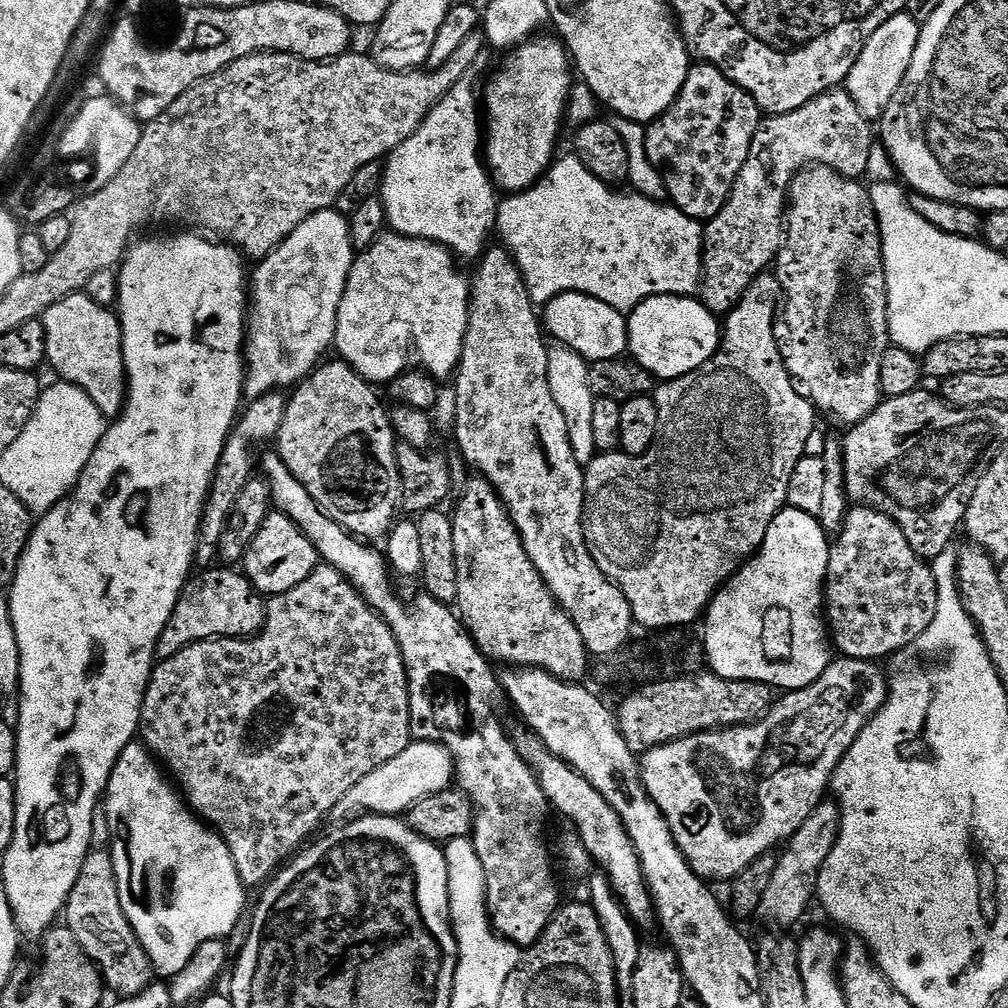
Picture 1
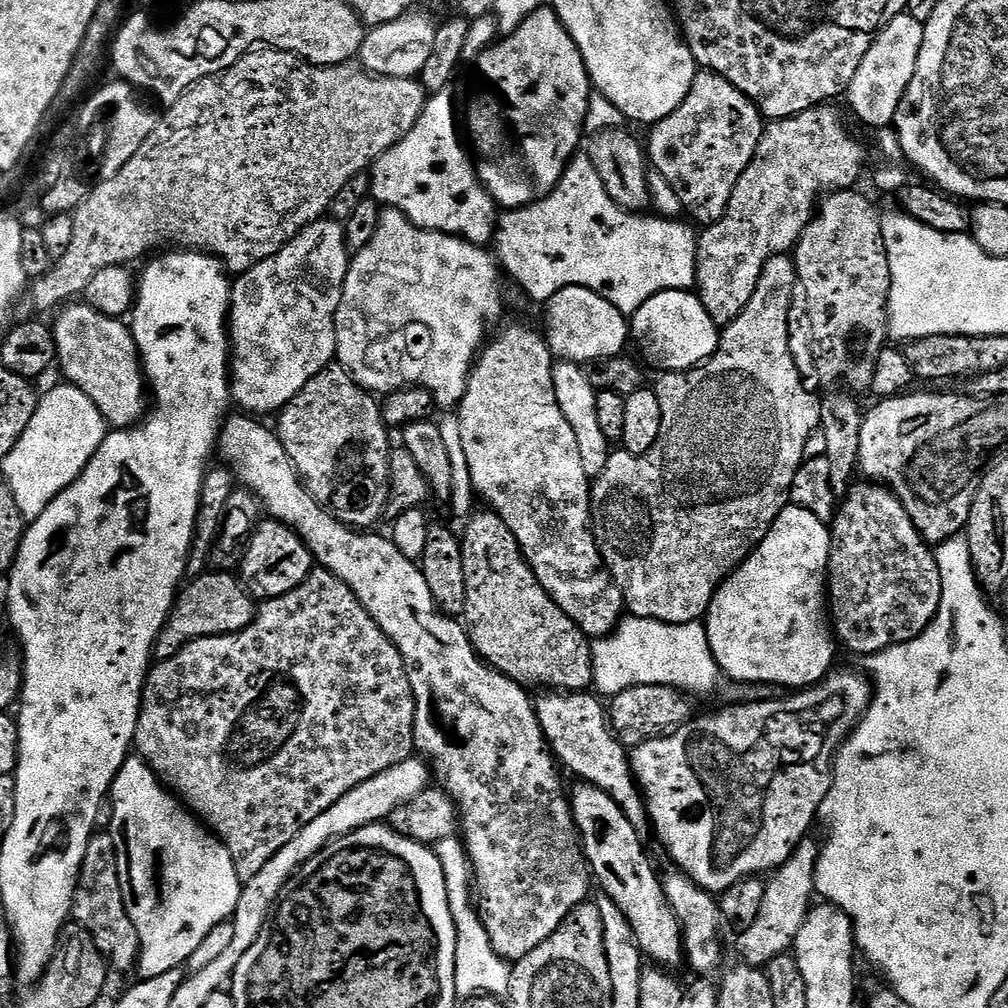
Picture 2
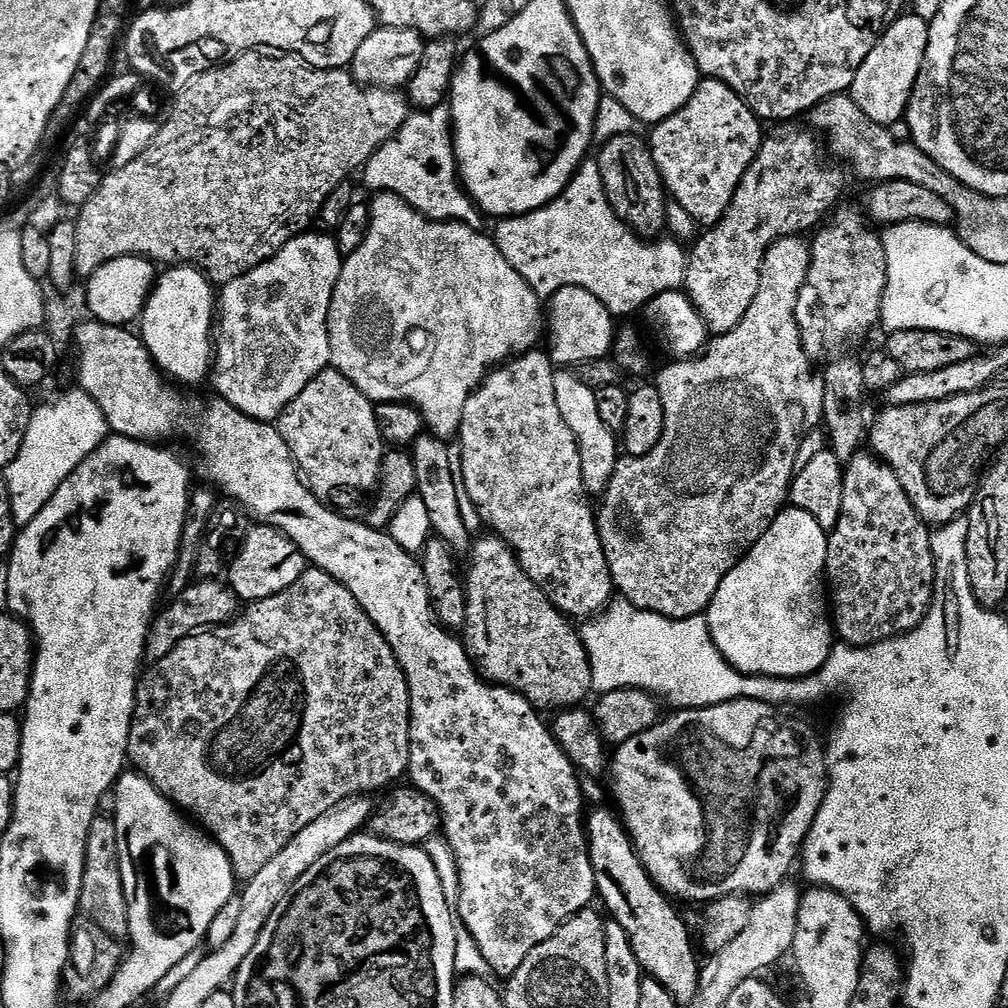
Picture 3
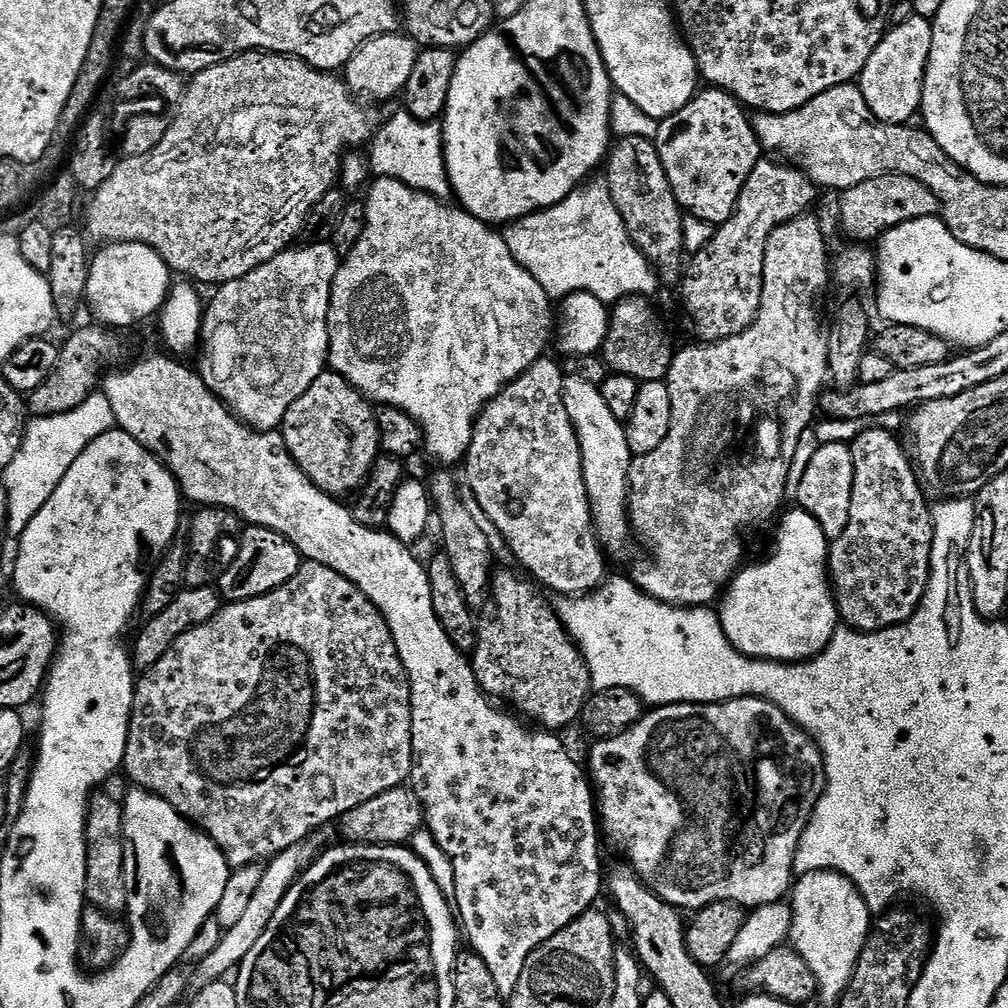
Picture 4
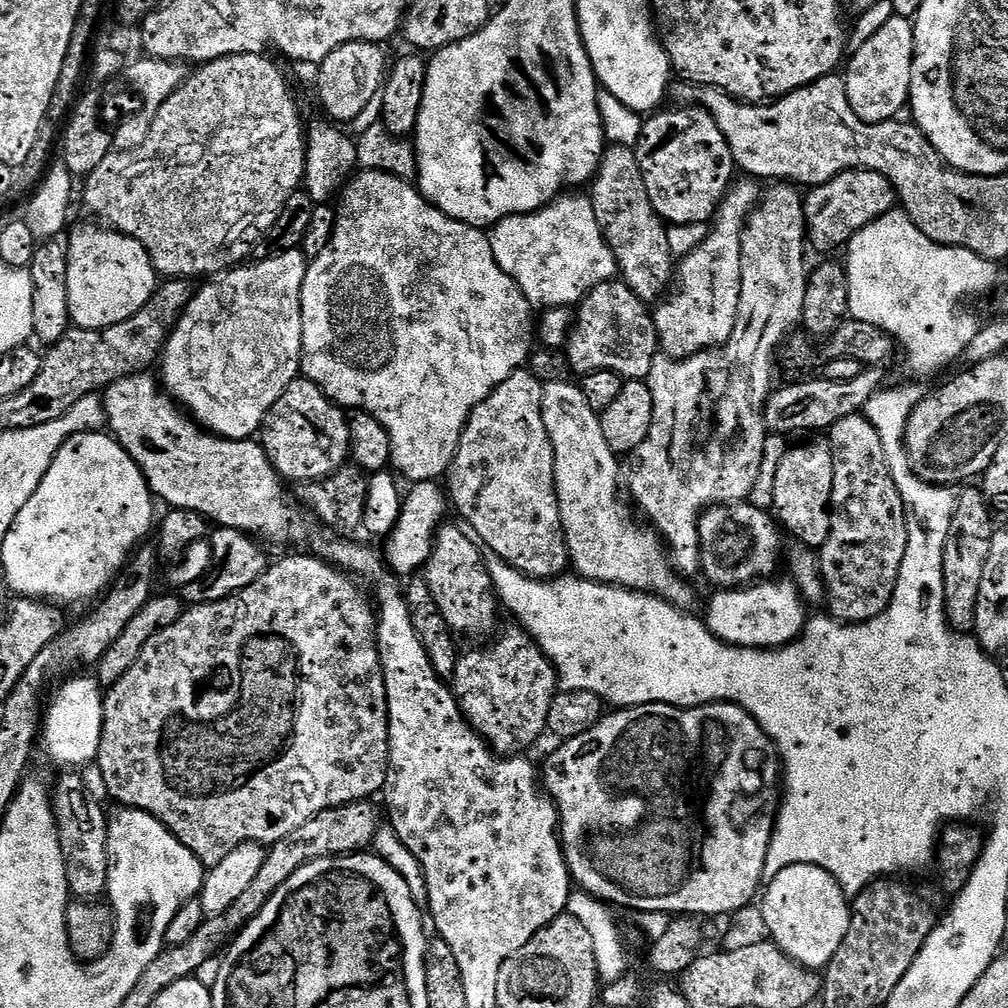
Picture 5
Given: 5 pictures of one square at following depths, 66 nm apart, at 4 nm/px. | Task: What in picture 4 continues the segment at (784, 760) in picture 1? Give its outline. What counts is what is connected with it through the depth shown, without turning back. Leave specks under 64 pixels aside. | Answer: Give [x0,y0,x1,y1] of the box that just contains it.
[587,696,824,910]

